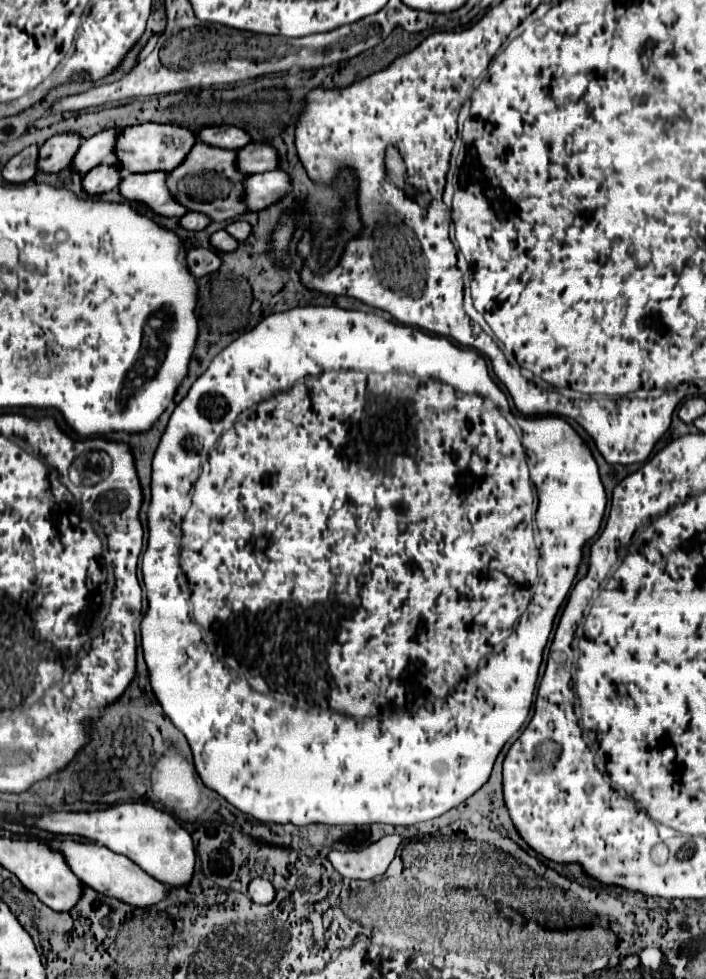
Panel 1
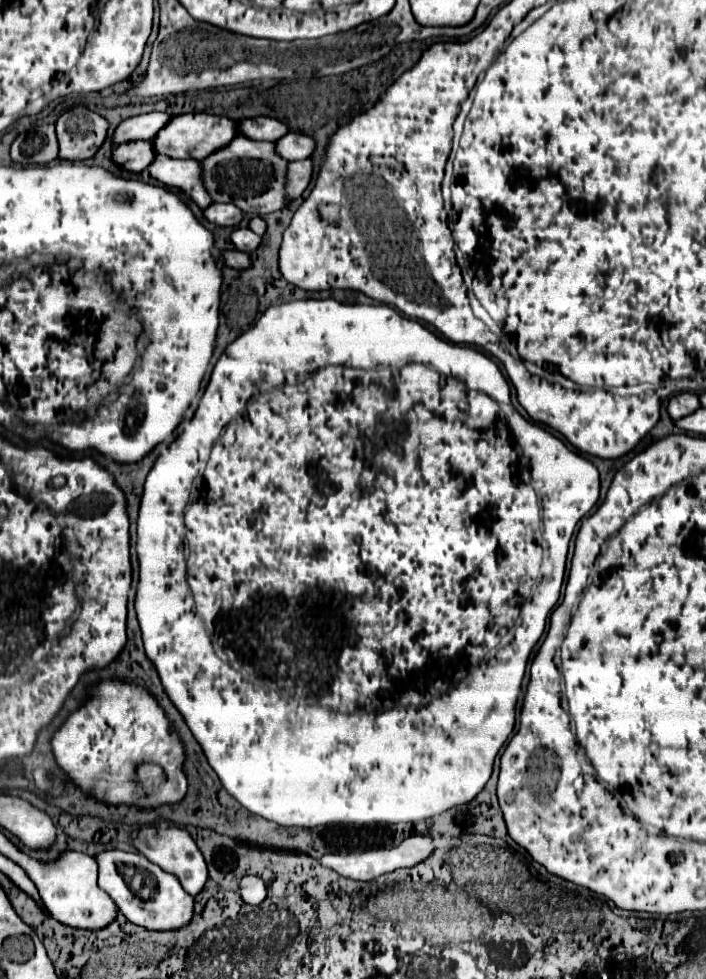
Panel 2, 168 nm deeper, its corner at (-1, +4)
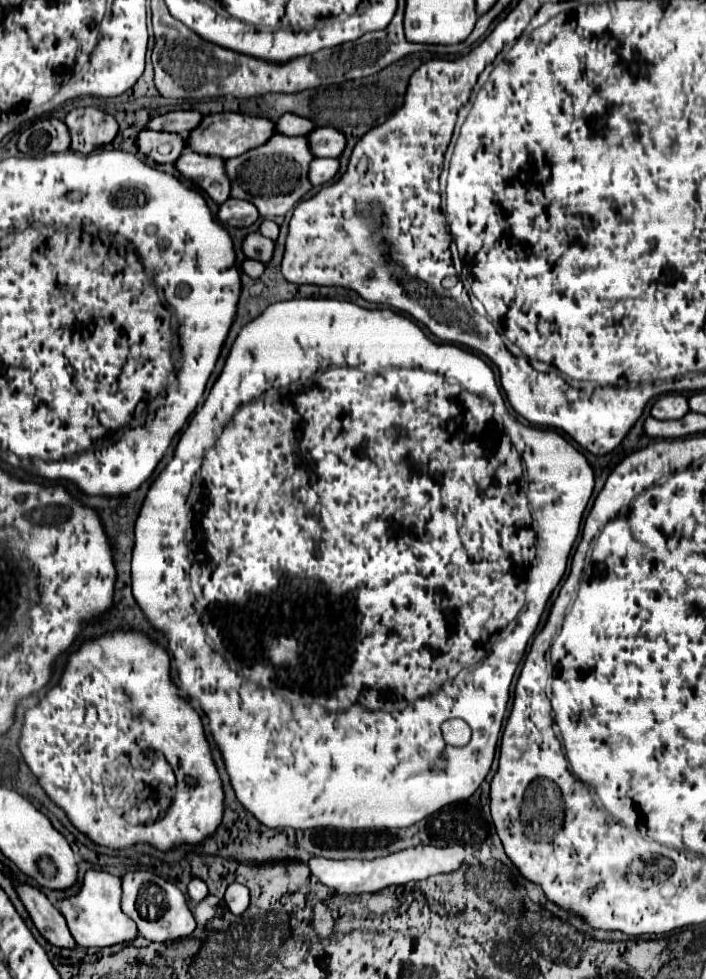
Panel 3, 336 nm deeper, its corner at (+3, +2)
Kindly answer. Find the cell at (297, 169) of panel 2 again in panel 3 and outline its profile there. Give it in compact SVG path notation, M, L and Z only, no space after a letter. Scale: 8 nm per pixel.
M315 158L313 164L309 164L309 182L313 186L321 186L327 180L331 180L339 170L339 160L335 158Z

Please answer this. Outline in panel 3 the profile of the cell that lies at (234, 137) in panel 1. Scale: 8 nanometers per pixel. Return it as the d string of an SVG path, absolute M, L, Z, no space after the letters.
M285 114L275 122L275 132L281 132L285 136L303 136L307 132L311 132L315 126L313 122L299 118L295 114Z

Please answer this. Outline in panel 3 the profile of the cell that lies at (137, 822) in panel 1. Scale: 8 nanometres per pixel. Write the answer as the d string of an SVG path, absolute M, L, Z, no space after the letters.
M191 876L189 884L187 884L187 894L189 894L189 898L191 898L193 902L201 902L201 900L207 896L207 884L205 884L201 878Z

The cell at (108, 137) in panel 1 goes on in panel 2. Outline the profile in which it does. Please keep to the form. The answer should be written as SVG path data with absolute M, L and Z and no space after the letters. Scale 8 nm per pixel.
M149 112L123 120L115 130L115 144L133 140L153 140L161 128L169 124L173 116L165 112Z

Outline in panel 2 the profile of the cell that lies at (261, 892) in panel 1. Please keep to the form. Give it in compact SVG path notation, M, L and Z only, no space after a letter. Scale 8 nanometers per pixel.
M243 876L239 882L239 894L245 904L261 904L267 896L267 888L257 876Z

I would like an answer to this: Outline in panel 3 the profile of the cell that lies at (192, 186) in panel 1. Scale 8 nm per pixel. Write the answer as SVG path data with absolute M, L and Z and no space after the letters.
M273 134L265 144L225 162L225 174L231 182L231 198L253 202L263 220L285 216L297 204L297 200L301 200L311 190L311 184L307 180L311 160L313 156L309 152L305 136L289 138L283 134Z

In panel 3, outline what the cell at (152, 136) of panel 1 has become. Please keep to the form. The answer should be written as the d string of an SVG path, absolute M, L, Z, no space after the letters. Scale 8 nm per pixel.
M221 112L221 114L203 116L201 124L197 128L193 128L193 132L189 132L185 146L197 154L221 156L227 160L227 158L241 156L247 150L265 144L273 132L275 132L275 128L273 128L271 120L255 118L255 116L247 116L247 114L237 114L237 112Z

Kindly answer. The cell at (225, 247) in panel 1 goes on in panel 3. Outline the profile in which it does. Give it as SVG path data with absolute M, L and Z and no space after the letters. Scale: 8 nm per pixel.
M259 232L245 236L241 248L243 248L247 258L261 260L263 264L267 264L271 260L271 256L273 256L273 240L263 238Z

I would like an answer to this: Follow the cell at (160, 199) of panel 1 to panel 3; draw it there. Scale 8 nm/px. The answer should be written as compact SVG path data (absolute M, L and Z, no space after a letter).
M181 152L175 168L185 180L199 186L215 204L223 204L229 198L229 180L225 178L223 158L201 156L195 152Z

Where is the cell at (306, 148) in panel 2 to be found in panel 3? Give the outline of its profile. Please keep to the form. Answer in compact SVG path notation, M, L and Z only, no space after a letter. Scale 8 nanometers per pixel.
M315 128L305 138L315 158L337 158L345 148L345 136L335 128Z

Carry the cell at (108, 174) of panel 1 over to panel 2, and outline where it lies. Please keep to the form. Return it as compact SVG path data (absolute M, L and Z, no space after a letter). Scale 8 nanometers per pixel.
M125 142L115 148L115 162L129 172L143 172L155 160L155 146L153 142Z

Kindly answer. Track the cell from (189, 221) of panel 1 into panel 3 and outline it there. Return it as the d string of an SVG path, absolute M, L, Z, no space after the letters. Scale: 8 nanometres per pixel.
M229 198L225 204L219 206L217 212L217 220L225 226L235 226L235 228L245 228L251 226L253 222L257 222L259 212L251 202L245 200L233 200Z

